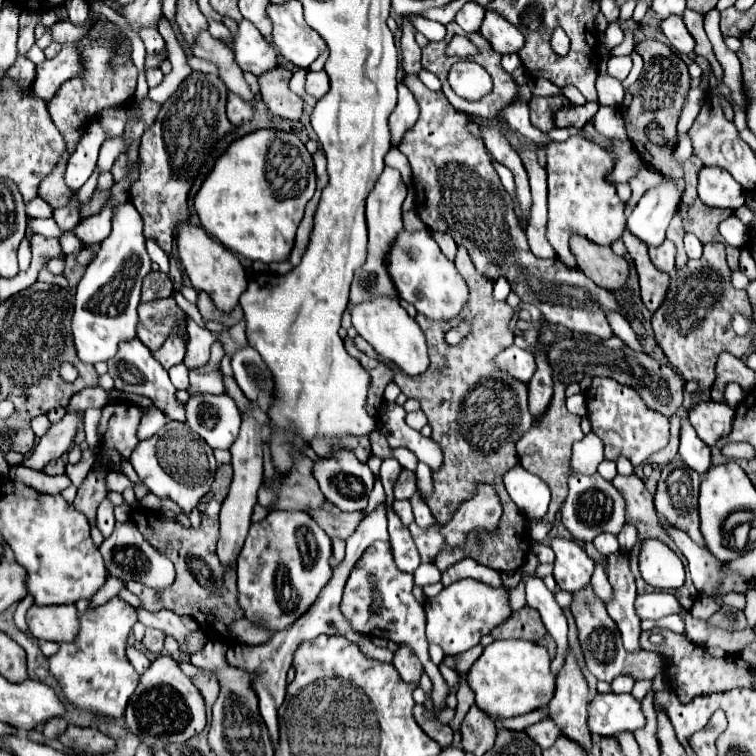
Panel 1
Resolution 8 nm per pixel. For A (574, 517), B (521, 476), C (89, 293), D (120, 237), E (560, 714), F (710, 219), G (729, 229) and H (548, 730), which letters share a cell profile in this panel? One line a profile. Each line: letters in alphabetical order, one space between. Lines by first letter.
A
B
C D
E
F
G
H

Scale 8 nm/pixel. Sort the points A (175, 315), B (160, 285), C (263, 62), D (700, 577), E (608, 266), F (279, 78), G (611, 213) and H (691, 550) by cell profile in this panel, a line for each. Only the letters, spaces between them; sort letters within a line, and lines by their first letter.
A
B
C
D H
E
F
G

